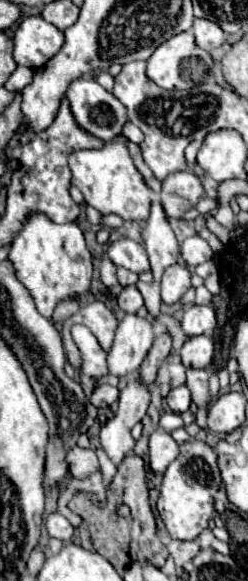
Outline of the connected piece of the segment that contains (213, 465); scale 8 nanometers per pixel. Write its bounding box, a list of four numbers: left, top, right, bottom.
[157,441,221,541]

